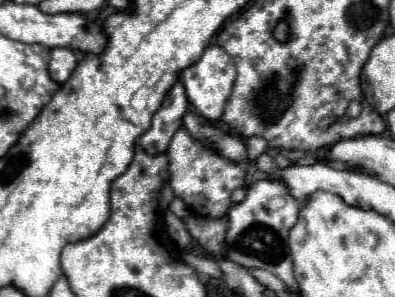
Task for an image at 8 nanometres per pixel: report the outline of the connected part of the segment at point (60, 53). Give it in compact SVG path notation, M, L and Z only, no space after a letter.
M52 48L50 54L50 76L56 80L56 84L64 84L76 68L78 60L70 48Z

